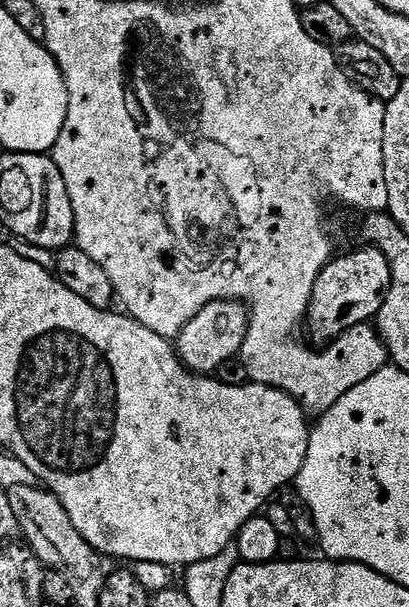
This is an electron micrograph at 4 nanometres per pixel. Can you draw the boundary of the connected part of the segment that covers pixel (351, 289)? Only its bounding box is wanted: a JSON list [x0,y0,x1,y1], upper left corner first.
[307,247,391,343]

